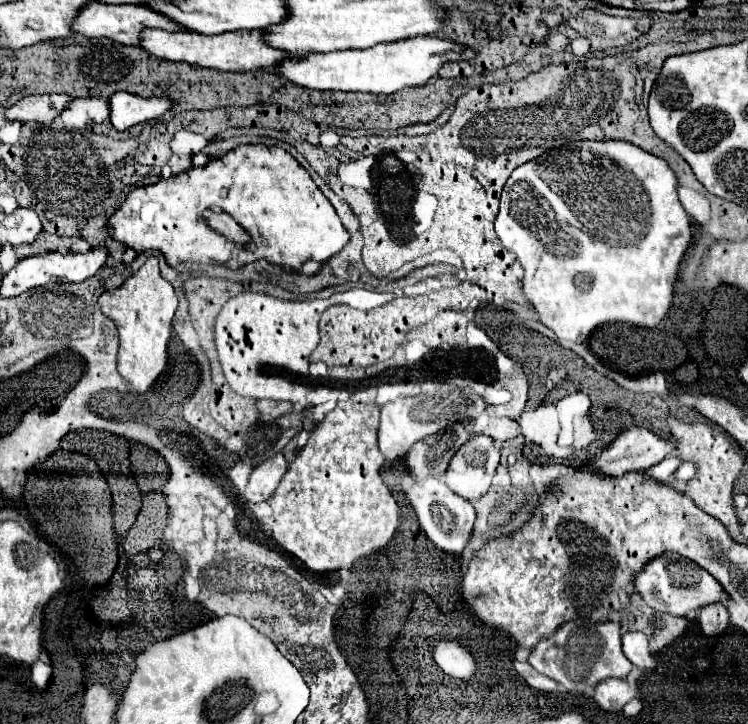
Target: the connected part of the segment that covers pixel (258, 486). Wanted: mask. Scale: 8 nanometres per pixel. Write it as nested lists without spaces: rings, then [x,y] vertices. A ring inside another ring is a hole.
[[[282,452],[274,454],[272,458],[256,466],[248,480],[248,502],[270,500],[286,470],[288,470],[288,462]]]

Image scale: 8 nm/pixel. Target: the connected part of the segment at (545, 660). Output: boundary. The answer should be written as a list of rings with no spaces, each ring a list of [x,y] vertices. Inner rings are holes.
[[[572,620],[564,624],[552,638],[540,642],[528,662],[540,674],[556,680],[568,692],[584,692],[590,686],[596,686],[604,678],[626,678],[632,670],[630,660],[624,656],[620,648],[620,624],[618,622],[604,622],[596,624],[592,620]],[[570,666],[584,666],[584,674],[578,674],[580,668]]]

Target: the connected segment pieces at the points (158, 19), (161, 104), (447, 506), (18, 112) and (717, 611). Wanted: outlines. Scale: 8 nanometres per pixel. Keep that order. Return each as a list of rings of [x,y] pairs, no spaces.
[[[94,2],[88,4],[80,10],[80,14],[74,20],[74,32],[80,32],[88,38],[110,38],[122,44],[132,44],[132,46],[140,46],[140,38],[142,32],[146,28],[160,28],[166,32],[190,32],[186,28],[182,28],[180,24],[176,24],[174,20],[170,20],[168,16],[162,16],[160,12],[154,12],[152,8],[146,6],[126,6],[126,4],[102,4],[102,2]]]
[[[118,92],[110,98],[110,120],[116,130],[128,130],[136,124],[156,120],[174,106],[174,100],[164,96],[138,98],[128,92]]]
[[[438,478],[412,482],[406,486],[406,490],[410,496],[410,504],[416,510],[416,516],[420,520],[420,526],[426,532],[426,536],[440,550],[444,550],[448,554],[462,554],[472,536],[472,528],[474,528],[474,520],[476,520],[474,506],[468,500],[464,500],[462,496],[458,496],[456,492],[450,492],[450,488],[444,482],[440,482]]]
[[[34,94],[22,98],[18,104],[14,104],[6,112],[6,120],[18,120],[18,122],[40,122],[50,124],[56,116],[62,114],[62,110],[72,100],[70,94]]]
[[[710,604],[700,610],[700,630],[706,638],[714,638],[730,624],[730,614],[724,604]]]

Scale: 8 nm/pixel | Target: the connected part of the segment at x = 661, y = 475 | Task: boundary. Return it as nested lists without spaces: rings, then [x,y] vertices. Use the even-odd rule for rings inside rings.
[[[668,456],[668,458],[664,458],[660,464],[652,466],[652,468],[648,470],[648,476],[656,478],[656,480],[660,480],[660,482],[668,482],[668,480],[672,480],[672,474],[680,468],[680,464],[682,464],[682,460],[680,460],[678,456]]]

